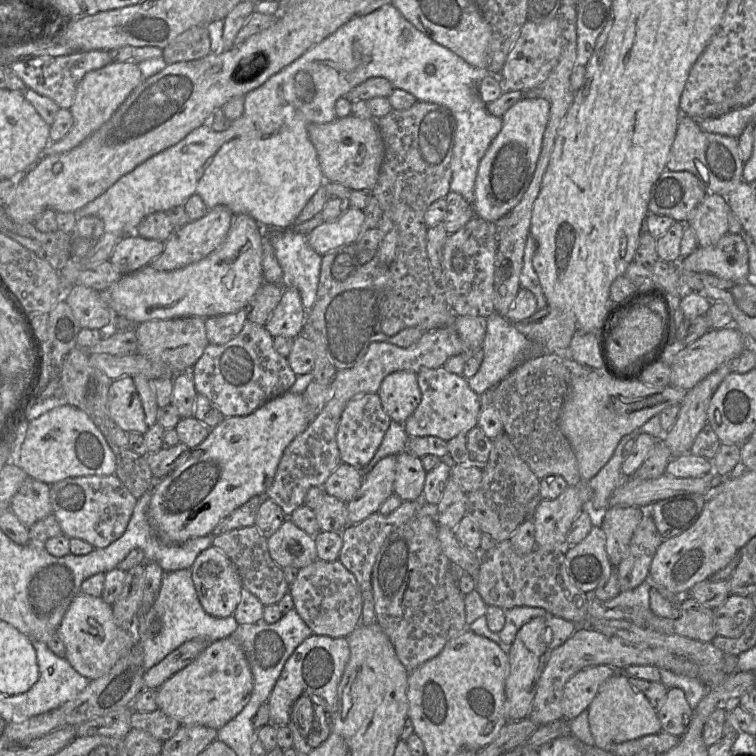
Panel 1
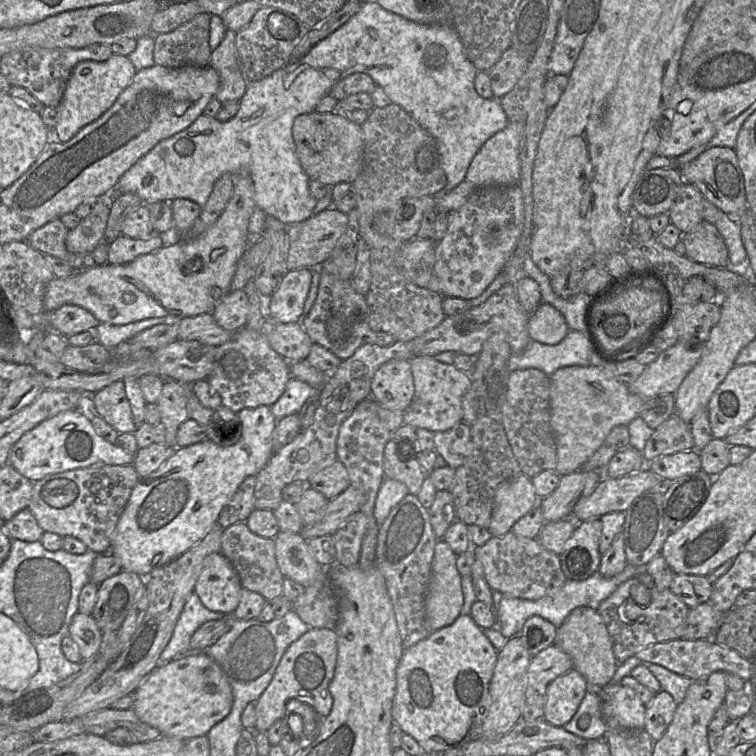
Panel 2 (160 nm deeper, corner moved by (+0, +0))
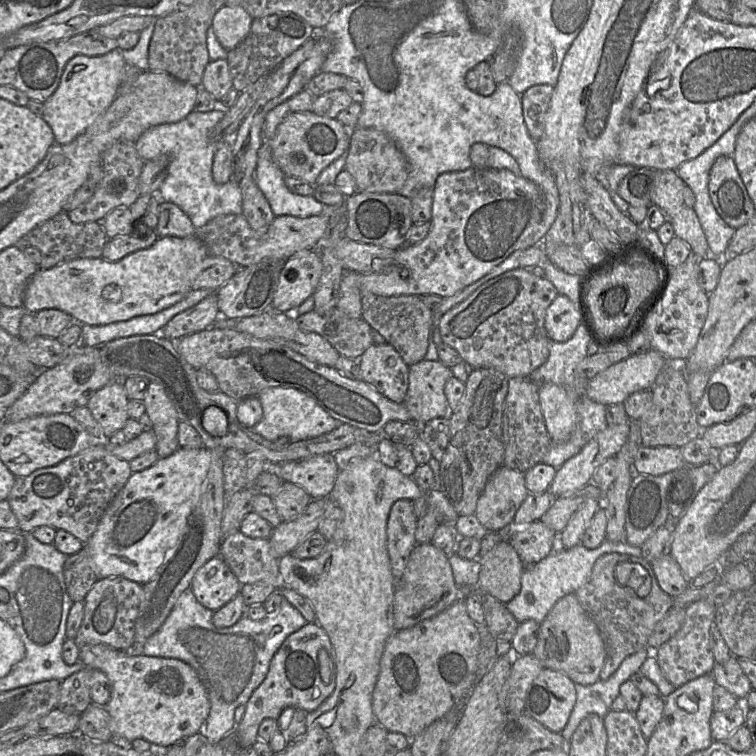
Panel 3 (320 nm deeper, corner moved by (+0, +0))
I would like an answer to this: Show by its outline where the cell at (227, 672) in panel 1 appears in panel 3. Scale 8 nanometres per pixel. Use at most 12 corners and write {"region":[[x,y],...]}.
{"region":[[106,644],[79,660],[105,673],[115,739],[167,749],[209,712],[196,671]]}

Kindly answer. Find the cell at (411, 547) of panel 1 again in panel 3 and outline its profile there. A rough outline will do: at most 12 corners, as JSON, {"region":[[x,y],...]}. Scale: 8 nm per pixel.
{"region":[[413,501],[393,503],[386,533],[391,571],[403,575],[417,545]]}

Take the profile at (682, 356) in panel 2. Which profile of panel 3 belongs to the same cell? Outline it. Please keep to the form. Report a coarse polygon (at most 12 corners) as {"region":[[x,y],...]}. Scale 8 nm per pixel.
{"region":[[653,349],[589,379],[586,396],[623,403],[651,389],[667,358]]}

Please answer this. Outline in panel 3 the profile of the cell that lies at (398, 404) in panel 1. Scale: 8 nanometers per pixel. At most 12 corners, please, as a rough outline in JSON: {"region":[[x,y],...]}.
{"region":[[388,344],[357,360],[361,378],[403,403],[409,366]]}

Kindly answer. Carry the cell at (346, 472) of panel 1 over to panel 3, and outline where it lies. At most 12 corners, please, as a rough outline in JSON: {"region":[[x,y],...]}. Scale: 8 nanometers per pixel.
{"region":[[321,454],[272,468],[312,498],[328,498],[339,467]]}

